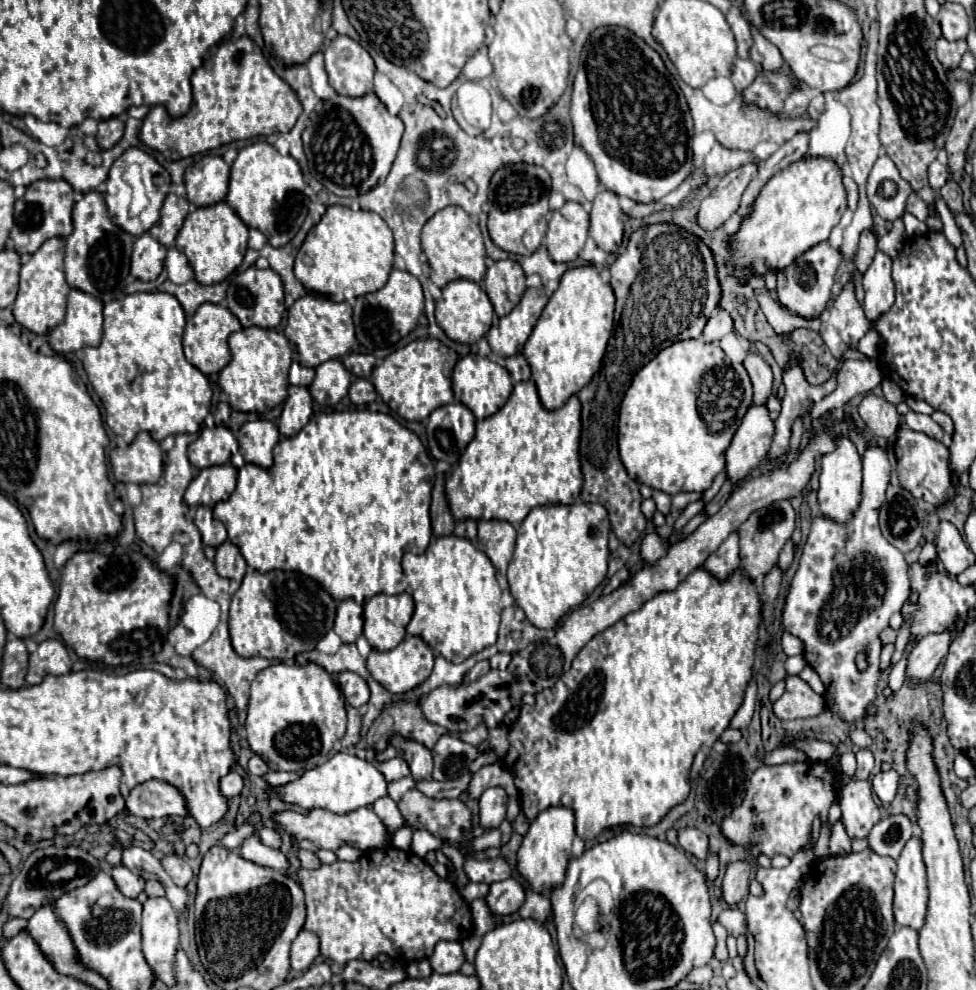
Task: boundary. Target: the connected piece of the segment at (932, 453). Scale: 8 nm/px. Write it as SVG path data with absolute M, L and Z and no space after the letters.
M904 427L898 433L894 453L898 459L898 479L902 487L908 489L916 499L922 499L930 505L946 505L952 501L950 493L954 491L954 485L952 485L954 475L950 467L950 451L944 443Z

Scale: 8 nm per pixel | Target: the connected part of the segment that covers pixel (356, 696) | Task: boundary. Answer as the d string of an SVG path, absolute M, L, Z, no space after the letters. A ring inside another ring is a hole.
M344 671L336 677L338 685L340 685L340 691L342 695L346 697L346 701L352 705L352 707L360 707L364 703L368 703L370 699L370 689L366 685L366 681L356 675L356 673L350 673L350 671Z

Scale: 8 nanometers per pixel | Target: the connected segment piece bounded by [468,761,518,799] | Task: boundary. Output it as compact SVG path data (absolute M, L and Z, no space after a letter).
M498 761L494 765L484 765L480 771L474 773L472 777L472 785L468 787L468 795L478 799L488 787L504 787L508 795L518 795L518 789L514 785L514 779L510 775L510 771Z

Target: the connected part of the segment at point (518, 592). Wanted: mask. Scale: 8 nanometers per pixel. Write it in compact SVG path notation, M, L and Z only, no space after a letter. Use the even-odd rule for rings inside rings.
M574 503L574 505L540 505L534 507L528 517L518 525L518 539L516 551L508 565L508 585L510 593L516 599L516 605L522 607L526 619L540 627L552 629L556 623L574 607L580 607L586 597L604 581L608 571L608 533L610 533L610 519L608 511L598 503Z

